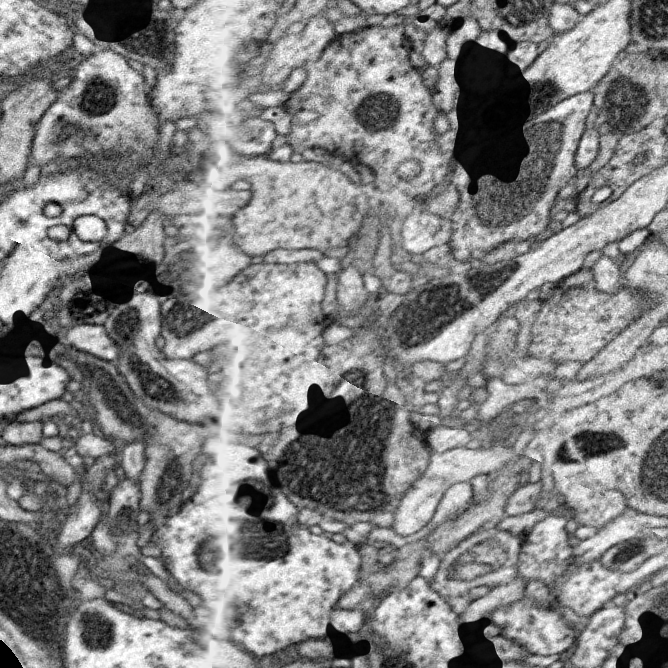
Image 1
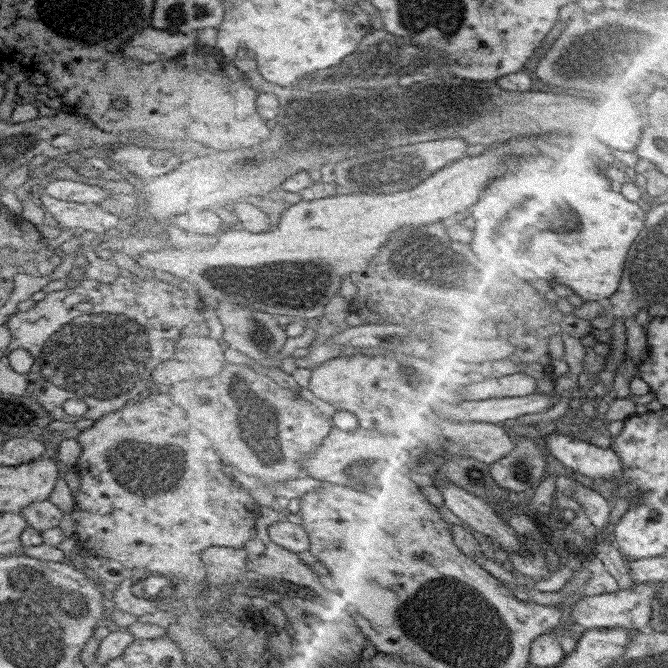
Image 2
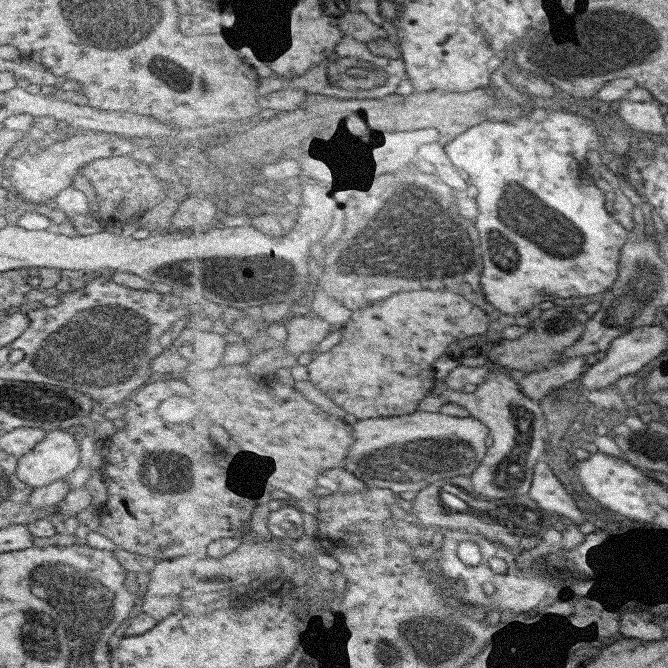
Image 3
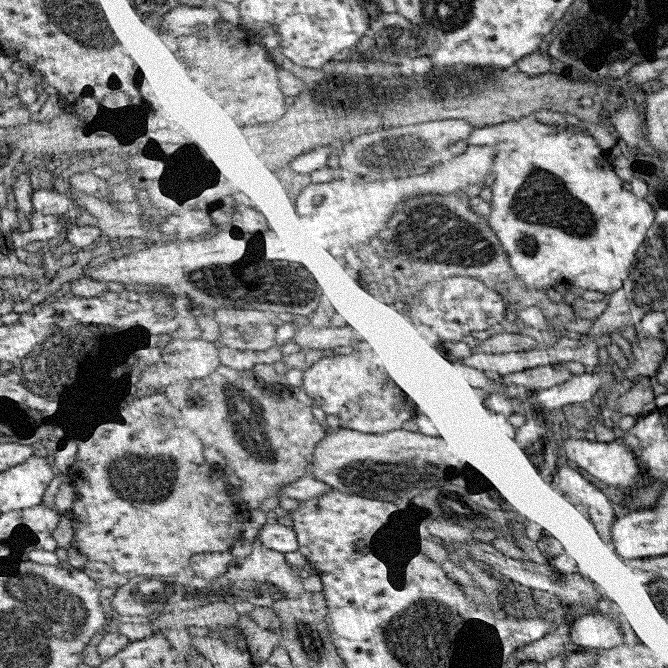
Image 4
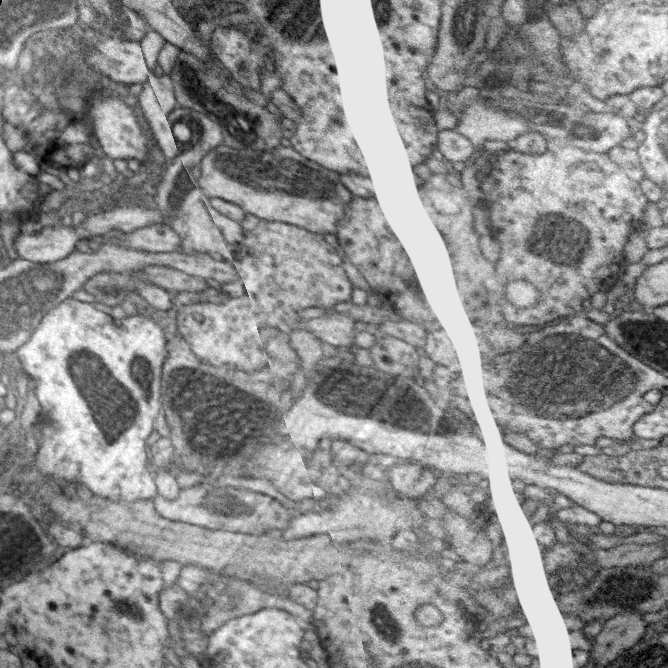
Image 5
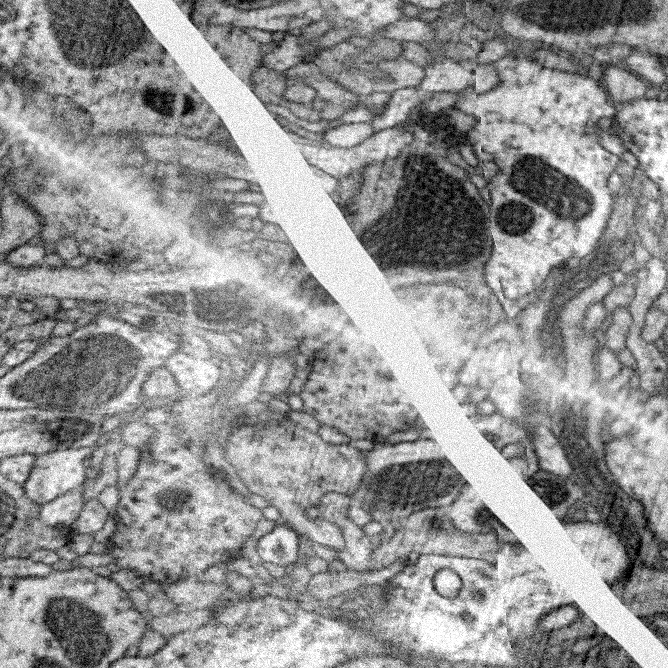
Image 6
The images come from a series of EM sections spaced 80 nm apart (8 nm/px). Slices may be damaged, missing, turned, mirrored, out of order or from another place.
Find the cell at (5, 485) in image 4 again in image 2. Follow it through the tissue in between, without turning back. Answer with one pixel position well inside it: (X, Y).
(7, 490)

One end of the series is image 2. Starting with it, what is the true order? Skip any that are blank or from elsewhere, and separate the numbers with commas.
2, 4, 5, 3, 1, 6

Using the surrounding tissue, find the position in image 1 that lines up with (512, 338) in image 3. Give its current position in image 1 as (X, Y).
(202, 444)

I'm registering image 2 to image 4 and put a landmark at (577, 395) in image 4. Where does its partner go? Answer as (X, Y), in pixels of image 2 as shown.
(568, 398)

